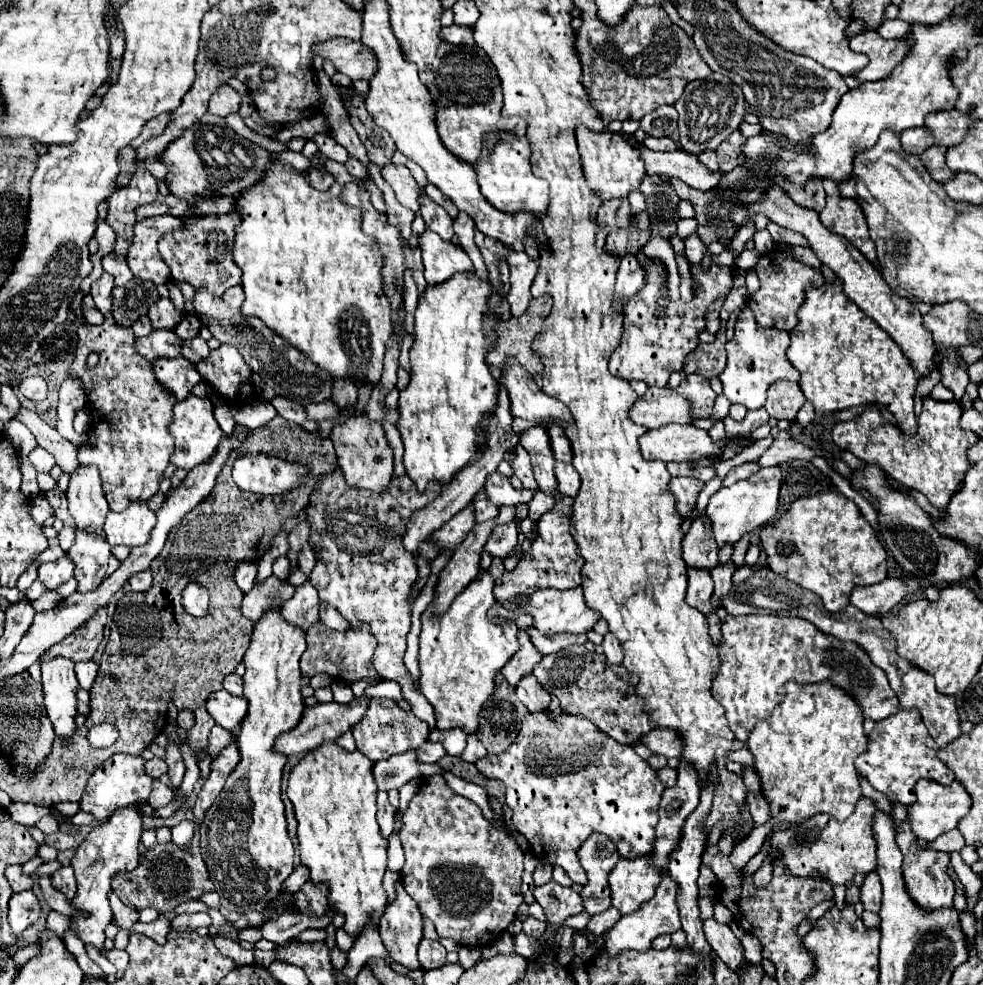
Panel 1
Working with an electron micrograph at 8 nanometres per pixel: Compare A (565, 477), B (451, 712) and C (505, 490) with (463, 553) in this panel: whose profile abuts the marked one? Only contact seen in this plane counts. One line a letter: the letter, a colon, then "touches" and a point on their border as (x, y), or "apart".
A: apart
B: touches (453, 600)
C: touches (507, 504)

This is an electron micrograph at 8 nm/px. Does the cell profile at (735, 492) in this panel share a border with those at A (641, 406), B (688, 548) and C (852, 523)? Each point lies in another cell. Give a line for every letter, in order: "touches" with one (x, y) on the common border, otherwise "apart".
A: apart
B: touches (707, 523)
C: touches (769, 522)

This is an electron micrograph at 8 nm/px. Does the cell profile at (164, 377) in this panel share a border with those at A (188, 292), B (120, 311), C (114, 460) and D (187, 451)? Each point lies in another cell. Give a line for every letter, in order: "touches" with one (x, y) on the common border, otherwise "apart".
A: apart
B: apart
C: touches (161, 384)
D: touches (183, 400)

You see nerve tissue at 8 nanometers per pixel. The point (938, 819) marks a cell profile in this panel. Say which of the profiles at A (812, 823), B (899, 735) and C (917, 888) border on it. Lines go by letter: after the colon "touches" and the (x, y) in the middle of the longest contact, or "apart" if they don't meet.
A: apart
B: touches (928, 779)
C: touches (910, 829)

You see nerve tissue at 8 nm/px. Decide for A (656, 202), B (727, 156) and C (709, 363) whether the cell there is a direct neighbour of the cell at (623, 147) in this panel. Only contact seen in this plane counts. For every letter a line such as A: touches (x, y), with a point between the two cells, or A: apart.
A: touches (641, 182)
B: apart
C: apart

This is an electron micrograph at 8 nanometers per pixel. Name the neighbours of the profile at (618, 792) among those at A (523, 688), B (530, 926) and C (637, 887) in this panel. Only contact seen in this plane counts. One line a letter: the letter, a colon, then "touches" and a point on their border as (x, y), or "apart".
A: touches (538, 712)
B: apart
C: touches (635, 857)

